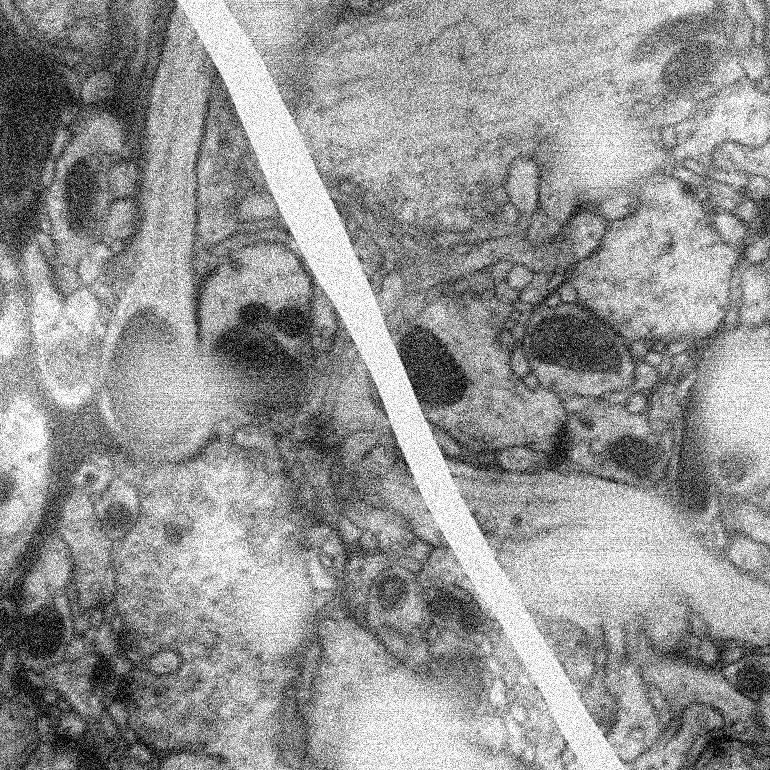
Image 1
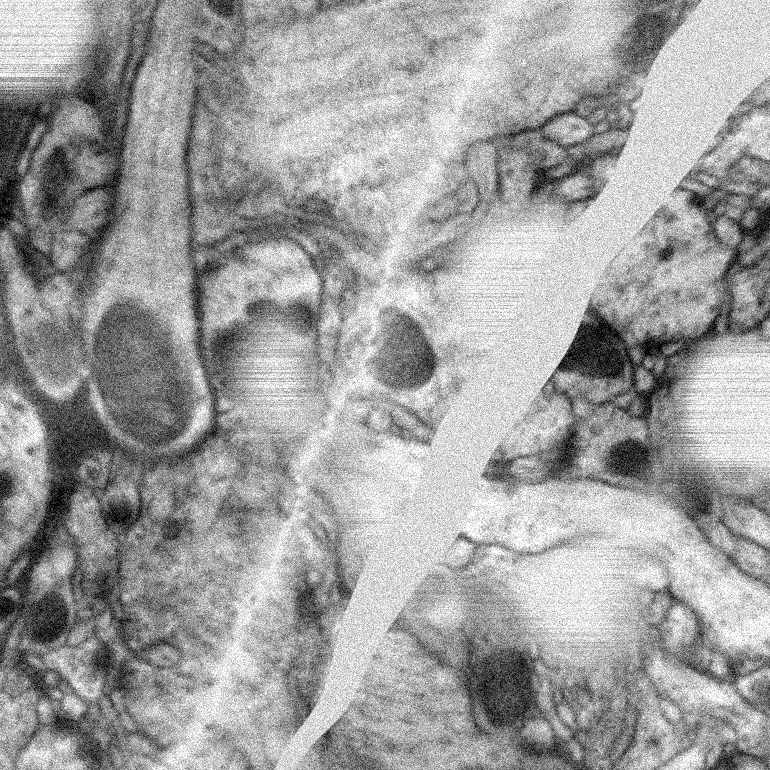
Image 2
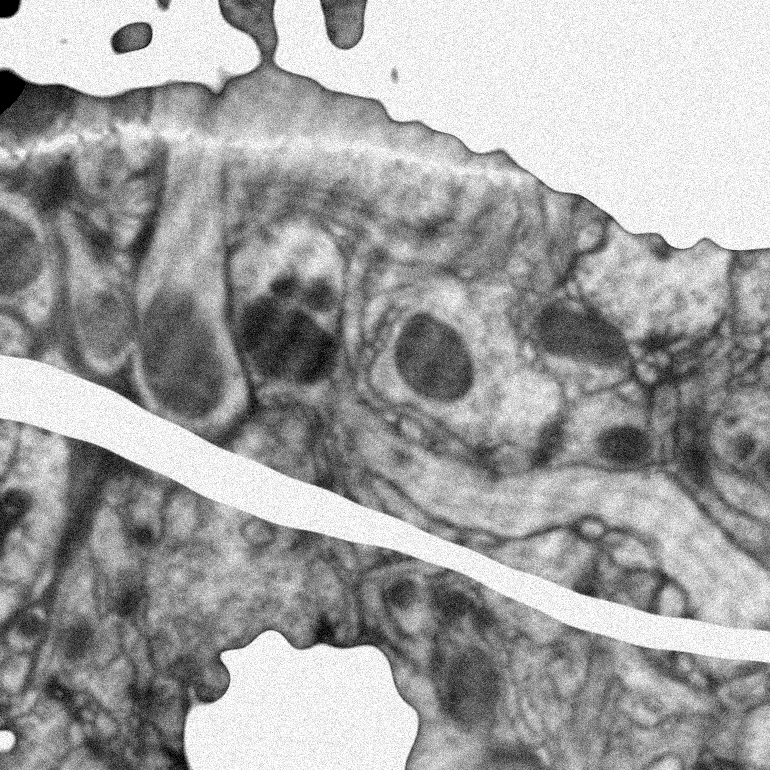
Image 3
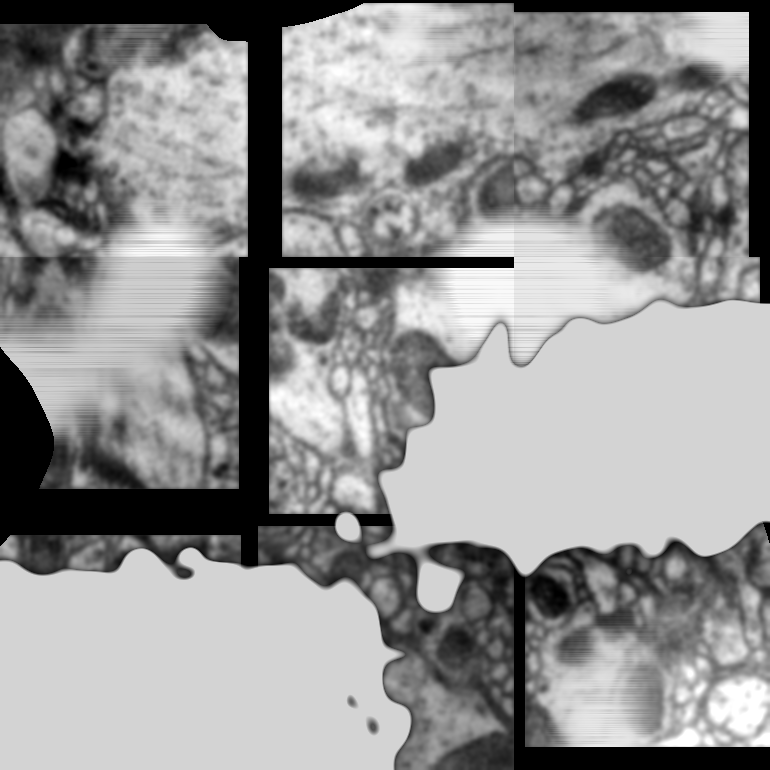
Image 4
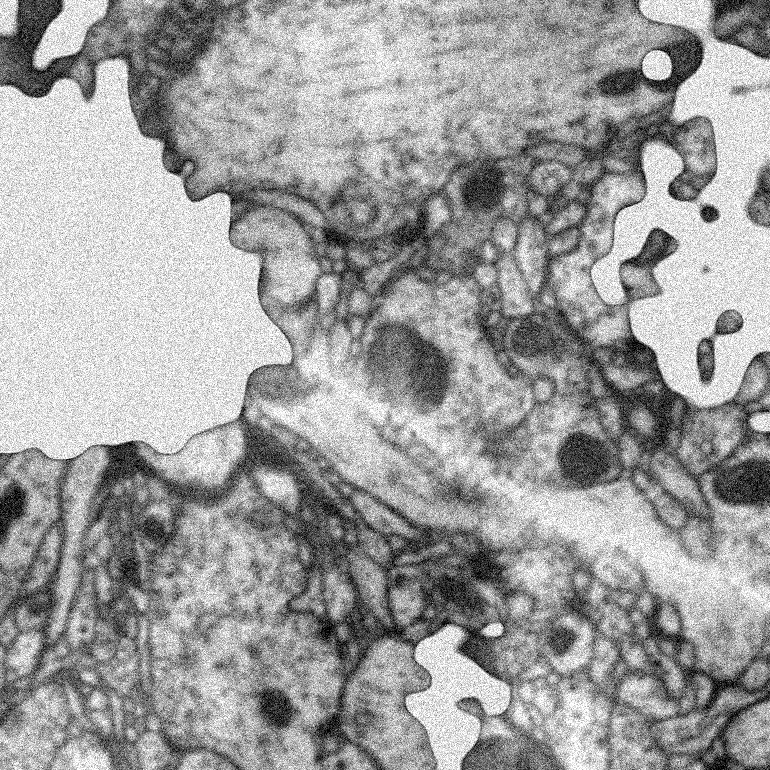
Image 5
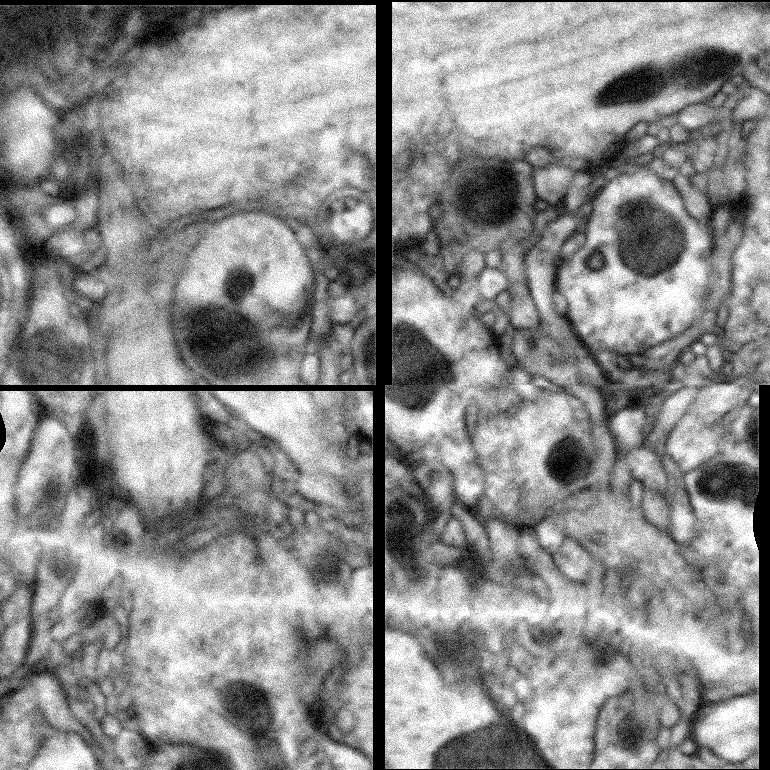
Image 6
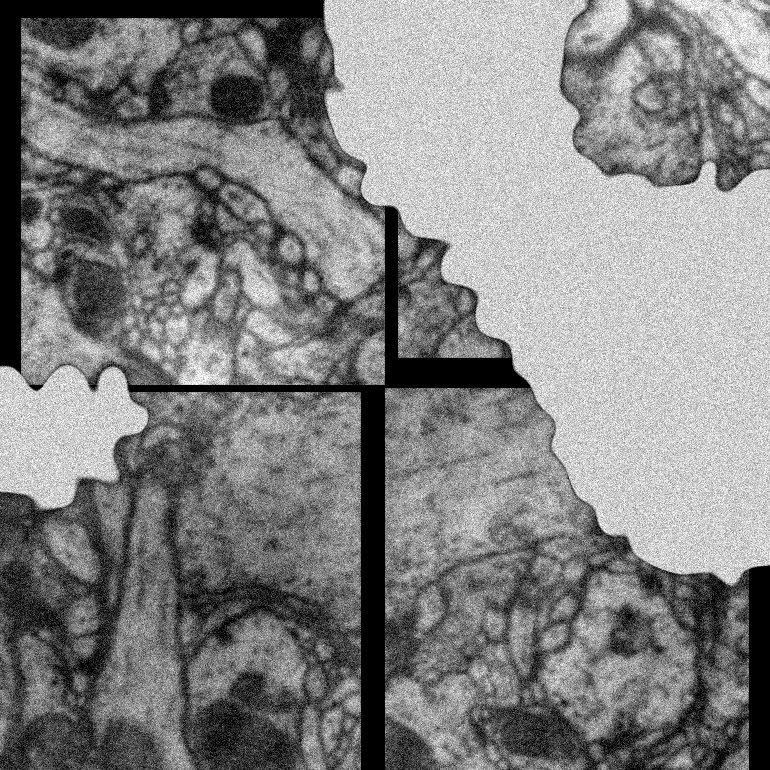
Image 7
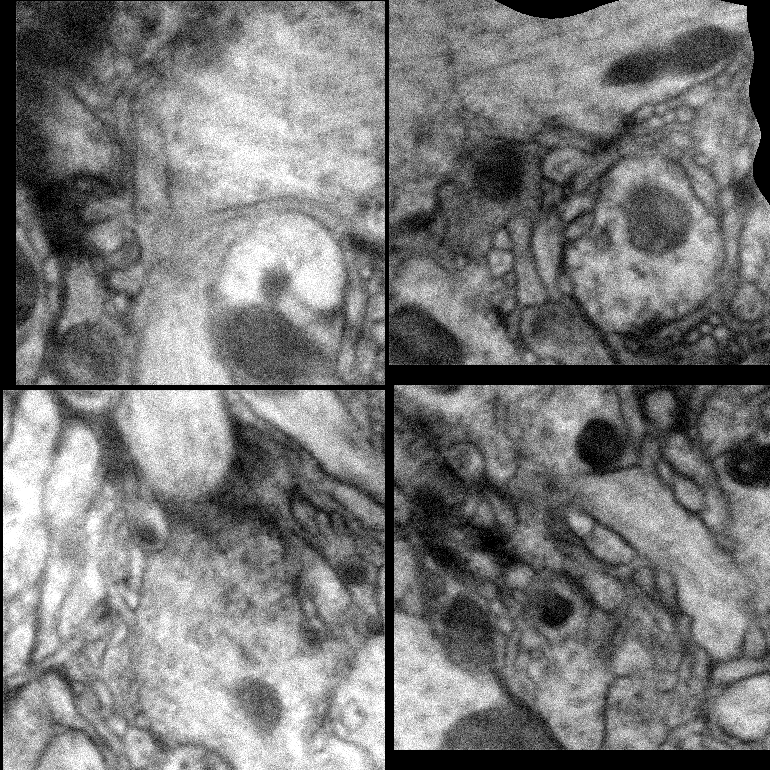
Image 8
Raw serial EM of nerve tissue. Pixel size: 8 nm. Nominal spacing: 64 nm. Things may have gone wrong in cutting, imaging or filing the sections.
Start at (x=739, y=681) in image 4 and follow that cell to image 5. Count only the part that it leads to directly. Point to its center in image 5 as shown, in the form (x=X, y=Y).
(x=756, y=738)

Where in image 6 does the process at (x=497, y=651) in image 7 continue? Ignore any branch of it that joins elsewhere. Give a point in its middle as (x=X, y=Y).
(x=524, y=317)

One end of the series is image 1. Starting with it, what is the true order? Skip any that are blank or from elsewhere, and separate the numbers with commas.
1, 2, 3, 7, 5, 8, 6, 4

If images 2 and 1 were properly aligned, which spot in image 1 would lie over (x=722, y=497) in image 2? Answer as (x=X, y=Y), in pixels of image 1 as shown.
(x=719, y=493)

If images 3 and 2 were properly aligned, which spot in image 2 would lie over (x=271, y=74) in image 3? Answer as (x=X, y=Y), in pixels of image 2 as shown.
(x=251, y=83)

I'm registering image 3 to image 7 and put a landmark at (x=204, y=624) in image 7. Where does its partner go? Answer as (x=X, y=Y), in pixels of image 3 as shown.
(x=243, y=218)

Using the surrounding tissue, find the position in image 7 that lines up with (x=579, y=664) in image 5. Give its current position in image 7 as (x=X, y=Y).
(x=202, y=289)

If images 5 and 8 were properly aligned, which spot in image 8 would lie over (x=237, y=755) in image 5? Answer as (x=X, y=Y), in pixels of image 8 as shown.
(x=228, y=753)

